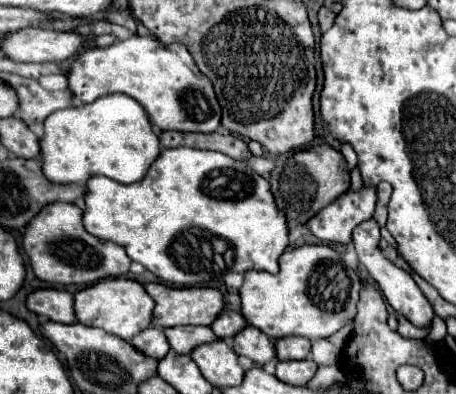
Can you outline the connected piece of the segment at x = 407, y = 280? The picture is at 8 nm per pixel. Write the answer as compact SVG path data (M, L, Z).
M371 218L371 220L365 220L361 222L355 230L353 230L353 242L355 242L355 250L357 250L357 256L359 256L359 262L369 270L371 278L375 280L377 288L381 290L381 294L387 298L387 302L399 312L403 314L407 320L411 320L415 326L429 326L431 324L431 318L433 318L433 308L431 304L427 302L427 298L423 296L423 292L419 290L417 282L411 278L409 272L405 272L403 268L395 266L391 260L387 260L387 256L381 252L379 248L379 240L381 240L381 234L379 234L379 226L377 222Z

